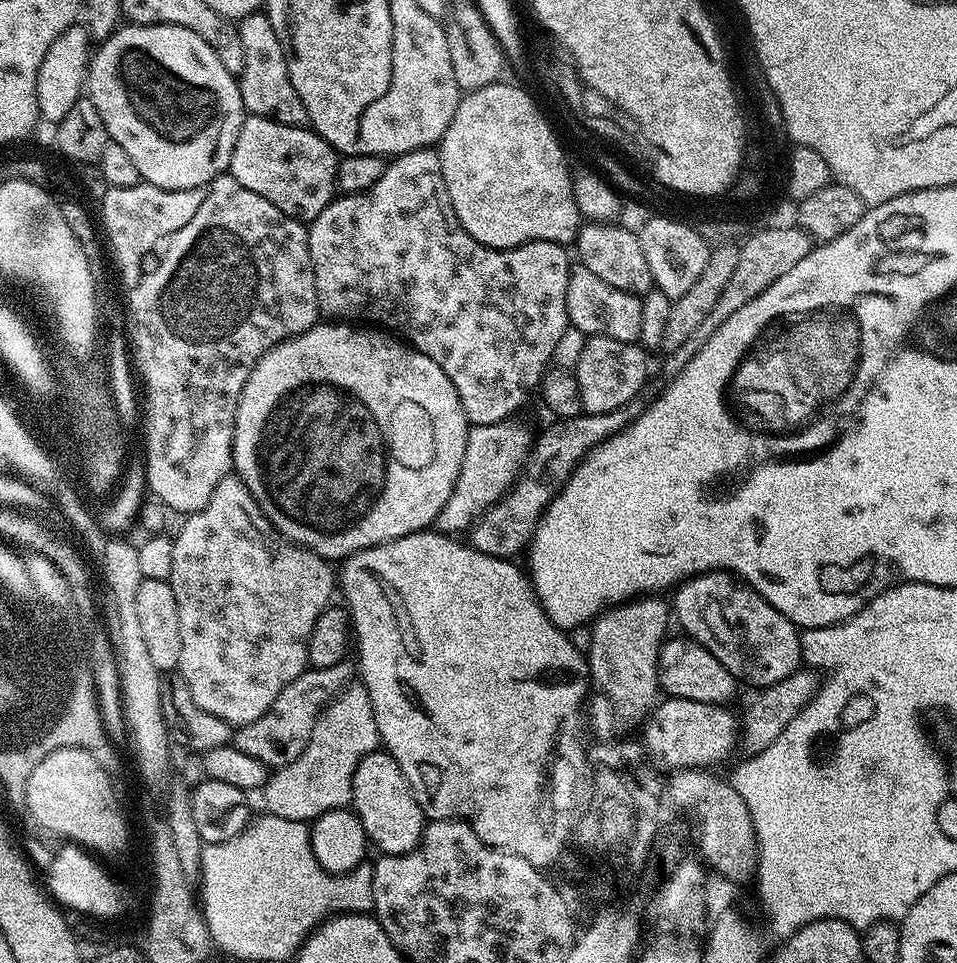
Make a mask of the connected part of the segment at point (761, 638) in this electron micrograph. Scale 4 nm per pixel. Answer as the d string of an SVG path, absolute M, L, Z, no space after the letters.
M721 570L690 576L675 592L674 620L684 627L683 635L710 650L737 681L756 684L757 689L768 688L801 667L796 625L733 573Z

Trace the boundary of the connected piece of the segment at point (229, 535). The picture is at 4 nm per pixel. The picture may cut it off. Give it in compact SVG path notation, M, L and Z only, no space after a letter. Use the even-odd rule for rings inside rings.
M235 474L224 476L222 482L214 486L206 507L191 513L185 520L188 521L181 526L180 533L175 533L172 541L172 579L170 581L174 598L178 602L178 627L182 633L182 654L178 658L180 663L178 675L184 679L186 686L190 686L190 694L194 702L202 706L202 710L207 710L209 714L218 714L218 718L222 718L233 726L249 724L254 722L254 718L262 718L262 714L270 710L274 698L278 698L278 694L282 694L282 690L290 686L290 682L294 682L294 678L298 678L298 674L302 674L309 667L308 639L314 630L314 622L318 622L324 609L333 603L332 591L334 593L337 591L338 576L333 565L324 557L280 535L275 526L262 514L250 490L246 490L240 477Z

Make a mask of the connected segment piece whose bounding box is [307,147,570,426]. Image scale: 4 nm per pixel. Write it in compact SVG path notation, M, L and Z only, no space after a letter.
M435 147L419 148L395 157L385 167L382 178L378 178L378 182L370 186L370 190L337 195L326 206L326 210L322 210L322 214L318 214L318 218L307 225L307 230L308 253L314 266L314 282L321 313L336 322L367 322L369 325L379 326L403 338L422 354L434 358L434 362L442 366L446 378L454 382L454 390L458 390L458 398L462 402L462 410L469 425L487 426L515 417L516 411L523 406L524 399L531 392L537 391L546 369L553 363L554 346L558 346L558 338L562 338L565 328L569 327L566 310L569 249L563 244L545 240L530 240L516 248L488 248L478 243L458 222L454 206L450 206L450 194L446 194L446 182L442 178L440 154Z

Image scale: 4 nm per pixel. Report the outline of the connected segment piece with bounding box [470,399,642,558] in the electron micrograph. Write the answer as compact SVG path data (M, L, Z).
M634 399L606 414L584 412L565 420L553 419L553 424L541 436L539 433L535 437L532 451L528 453L527 460L523 461L520 475L509 488L507 496L473 523L470 529L472 547L491 556L516 558L519 552L521 555L531 544L536 523L544 515L544 509L571 478L580 461L588 455L591 448L596 448L603 440L610 438L615 432L621 432L627 424L632 423L642 411L640 403L639 399Z

